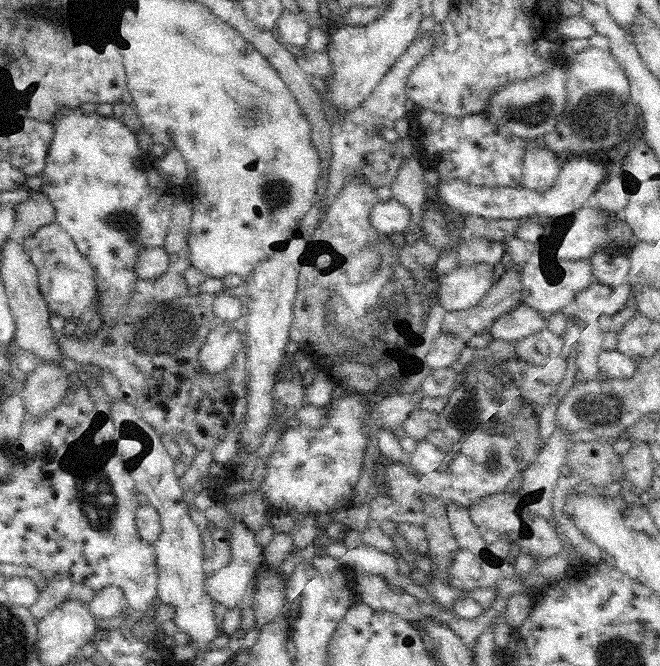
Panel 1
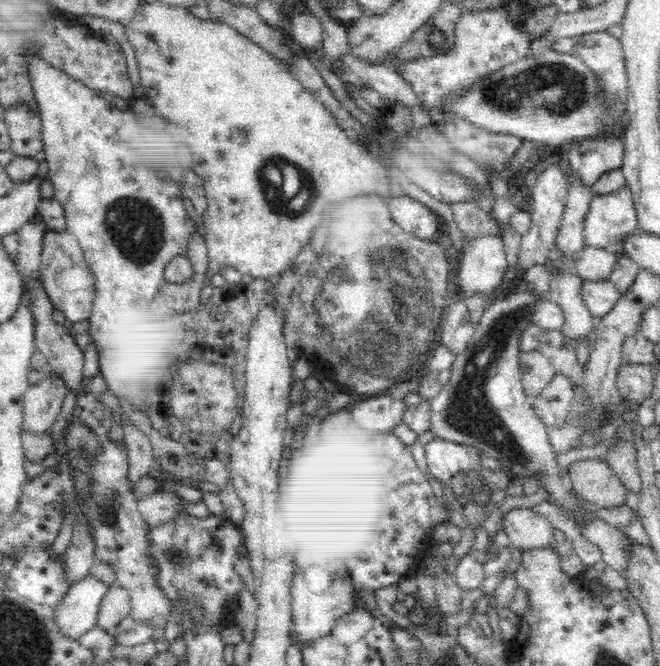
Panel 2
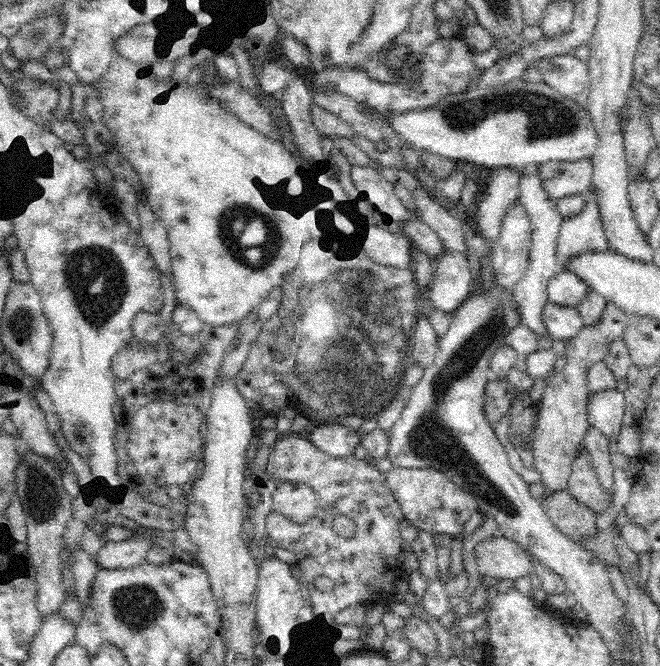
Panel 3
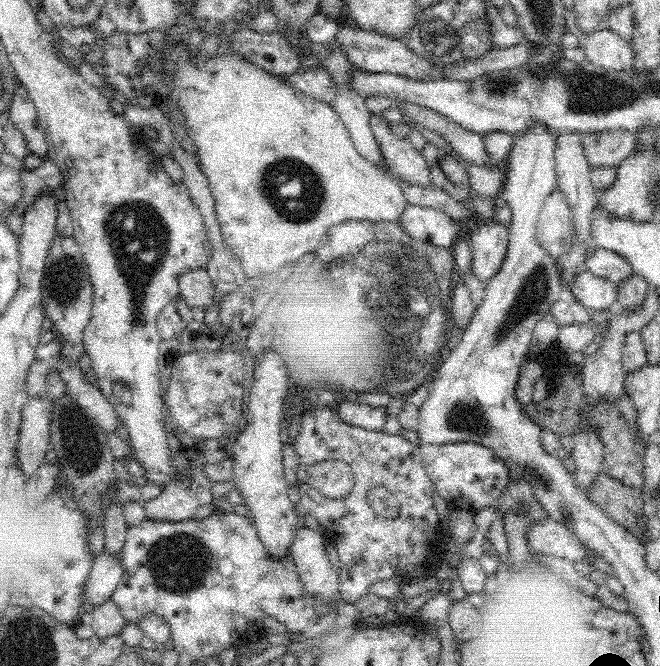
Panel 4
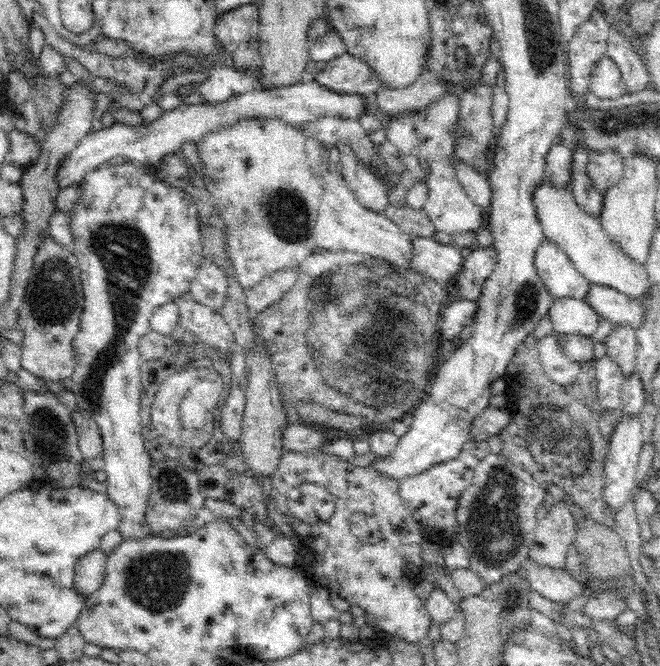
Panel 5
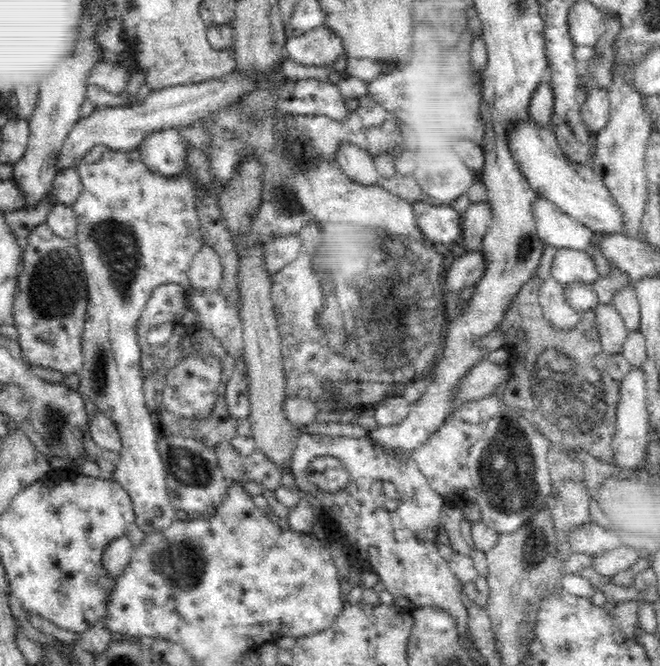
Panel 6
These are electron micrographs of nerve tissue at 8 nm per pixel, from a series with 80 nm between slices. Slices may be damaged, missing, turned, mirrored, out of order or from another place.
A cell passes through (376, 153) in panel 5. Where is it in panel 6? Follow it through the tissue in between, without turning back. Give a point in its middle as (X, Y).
(310, 98)

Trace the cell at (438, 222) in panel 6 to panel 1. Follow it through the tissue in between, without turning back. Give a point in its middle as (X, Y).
(387, 217)

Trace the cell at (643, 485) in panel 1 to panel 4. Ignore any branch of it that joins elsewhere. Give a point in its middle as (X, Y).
(582, 401)

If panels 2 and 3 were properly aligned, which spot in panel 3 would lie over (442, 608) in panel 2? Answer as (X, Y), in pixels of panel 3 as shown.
(406, 633)

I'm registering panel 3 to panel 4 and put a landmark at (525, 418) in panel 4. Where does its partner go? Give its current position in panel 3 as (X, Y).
(489, 444)

